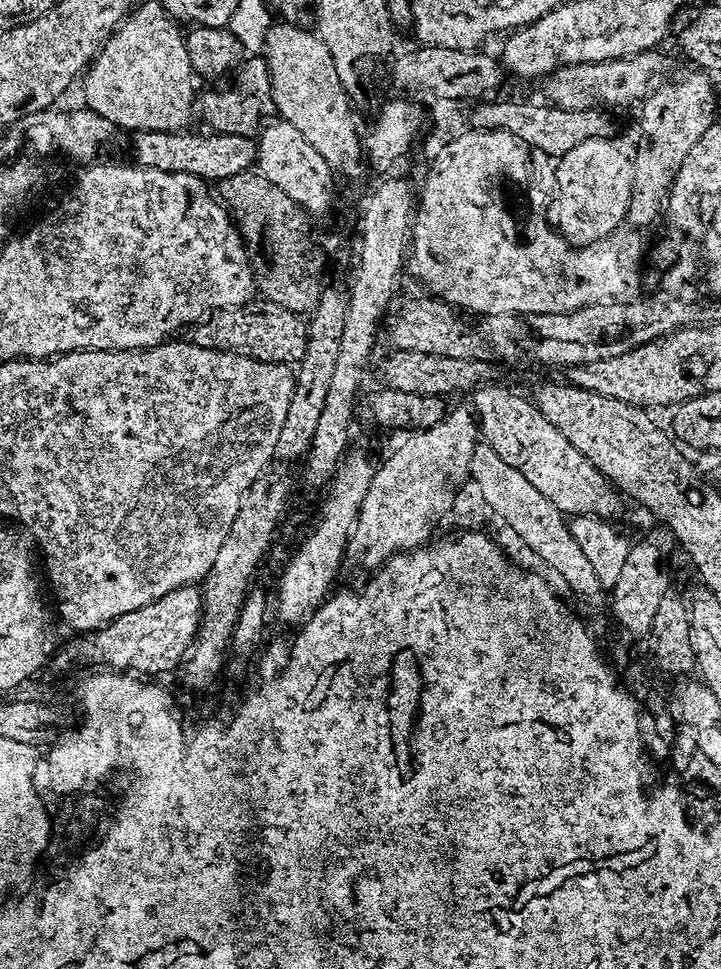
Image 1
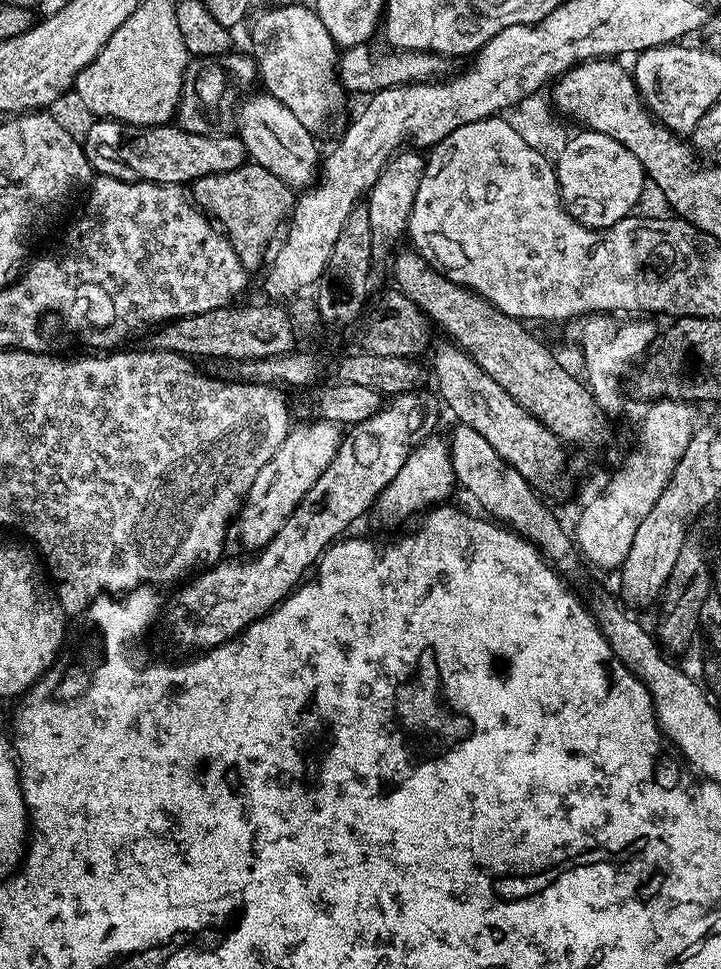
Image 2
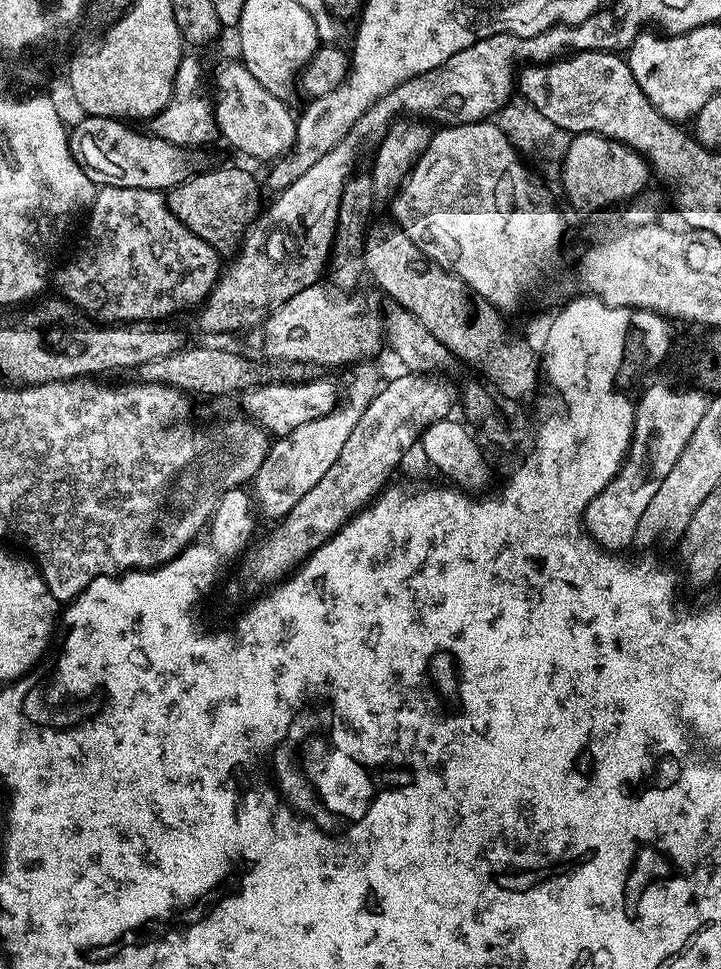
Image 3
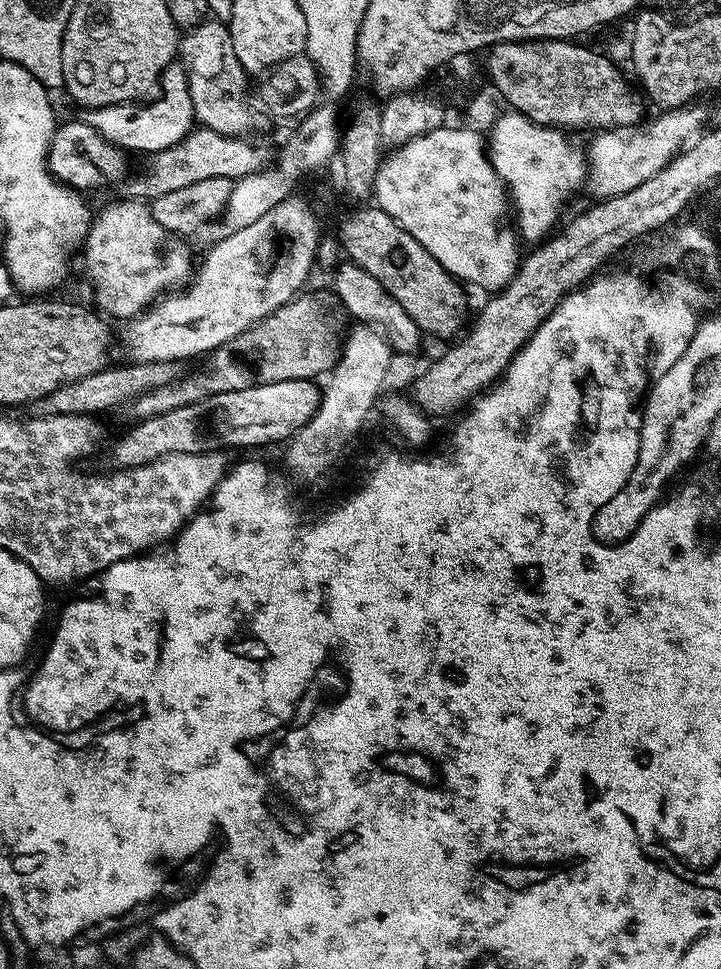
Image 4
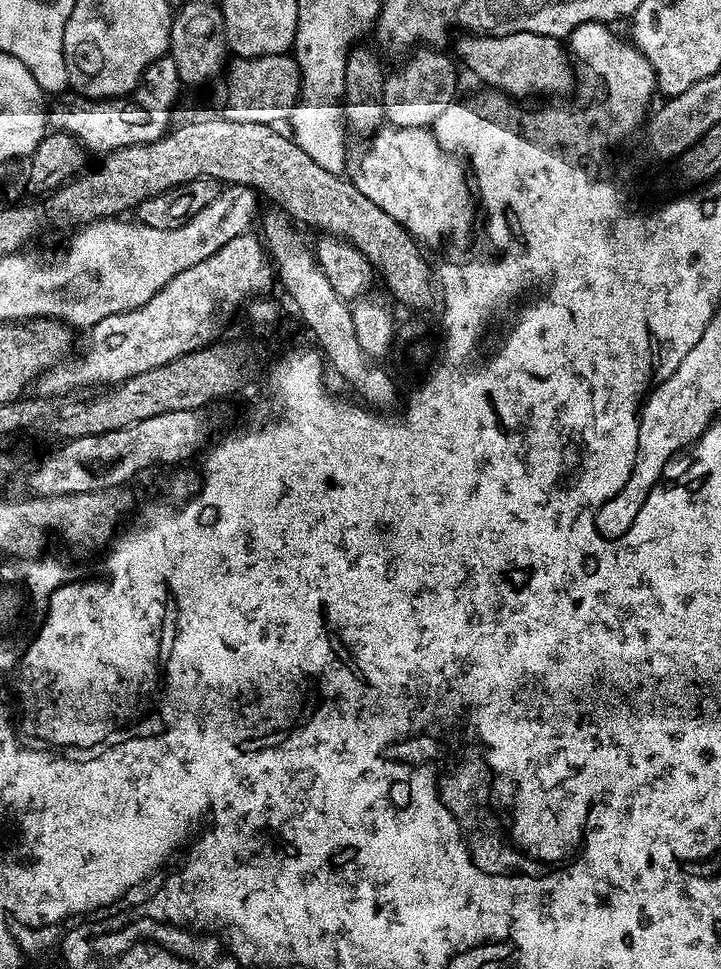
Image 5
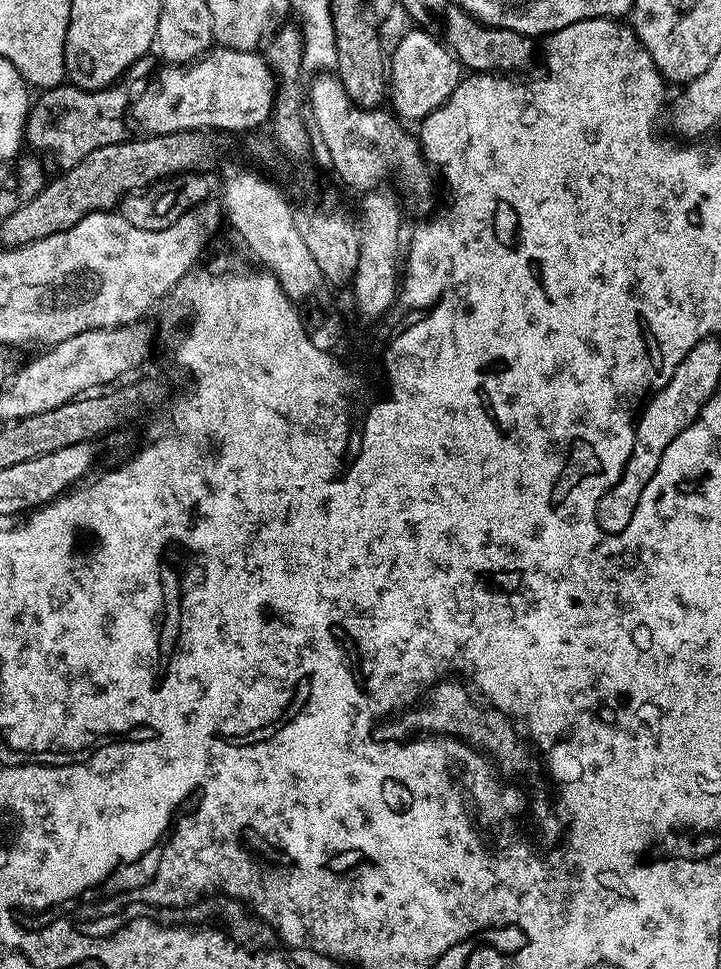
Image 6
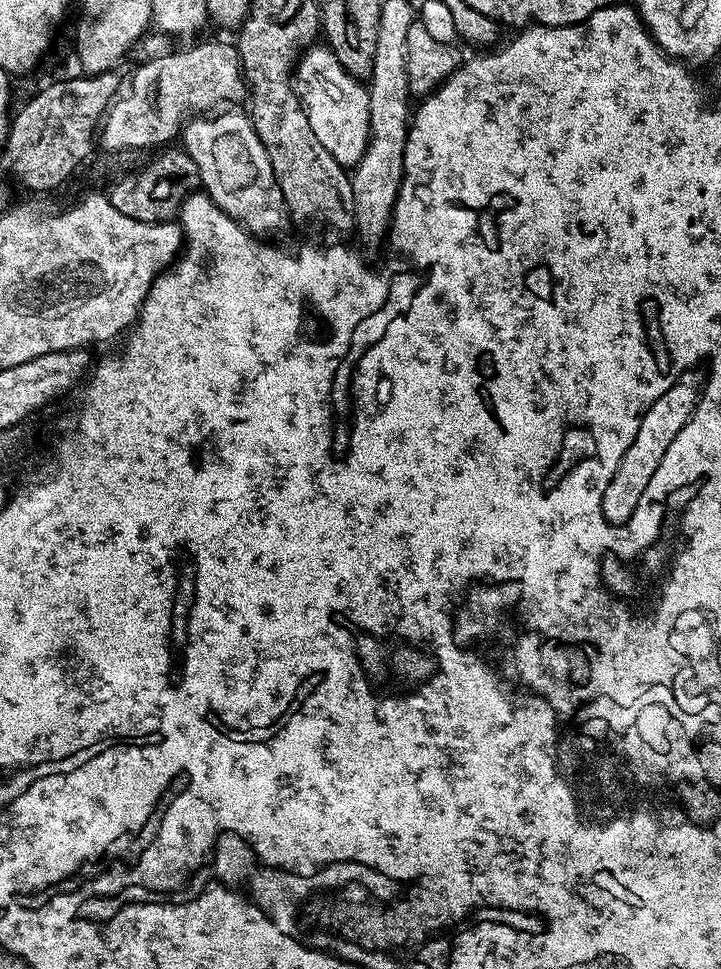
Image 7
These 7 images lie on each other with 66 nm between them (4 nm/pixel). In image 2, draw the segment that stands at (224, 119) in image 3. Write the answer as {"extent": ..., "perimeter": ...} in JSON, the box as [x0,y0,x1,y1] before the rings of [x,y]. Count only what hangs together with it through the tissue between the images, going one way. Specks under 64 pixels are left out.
{"extent":[238,94,322,189],"perimeter":[[[267,94],[259,95],[250,97],[241,108],[238,108],[238,135],[245,144],[247,155],[270,174],[276,175],[288,184],[291,189],[307,189],[317,179],[318,169],[322,164],[322,152],[320,156],[315,142],[312,141],[313,133],[306,126],[302,126],[302,122],[298,122],[298,118],[294,118],[294,114],[290,114],[290,110],[286,110],[282,102]]]}

